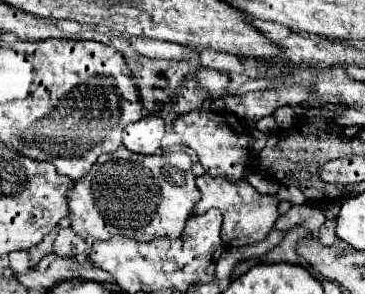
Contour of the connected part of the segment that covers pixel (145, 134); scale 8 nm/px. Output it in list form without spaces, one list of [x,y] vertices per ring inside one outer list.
[[[147,115],[135,123],[129,123],[123,131],[123,145],[133,153],[159,153],[163,139],[163,121],[157,115]]]

